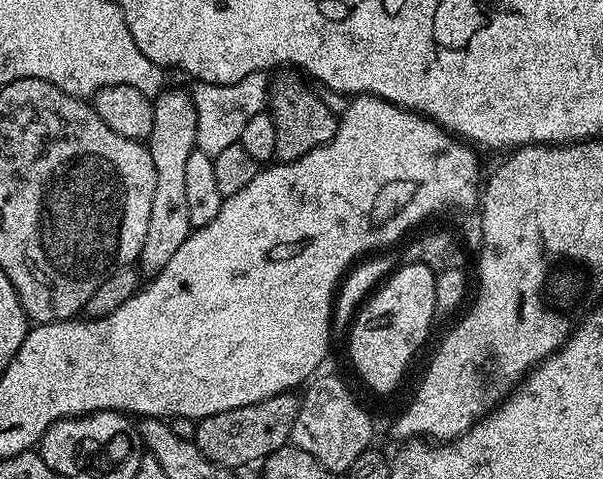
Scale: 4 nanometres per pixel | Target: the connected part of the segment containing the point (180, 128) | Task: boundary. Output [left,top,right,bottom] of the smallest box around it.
[139,88,197,276]

